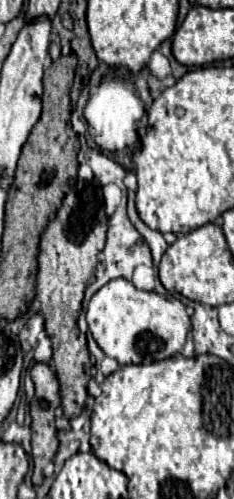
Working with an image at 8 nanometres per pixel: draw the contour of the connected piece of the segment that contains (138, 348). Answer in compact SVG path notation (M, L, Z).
M115 279L103 285L91 297L87 325L93 339L107 357L117 359L119 365L129 365L153 363L181 353L191 329L191 319L181 301L167 299L153 291L139 291L131 281Z

